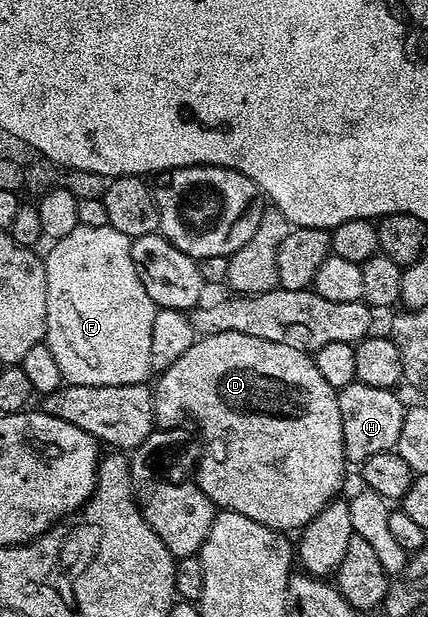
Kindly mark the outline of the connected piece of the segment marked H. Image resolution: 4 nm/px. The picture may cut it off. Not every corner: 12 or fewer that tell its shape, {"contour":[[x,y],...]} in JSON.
{"contour":[[394,389],[338,391],[344,453],[360,465],[400,441],[407,404]]}

